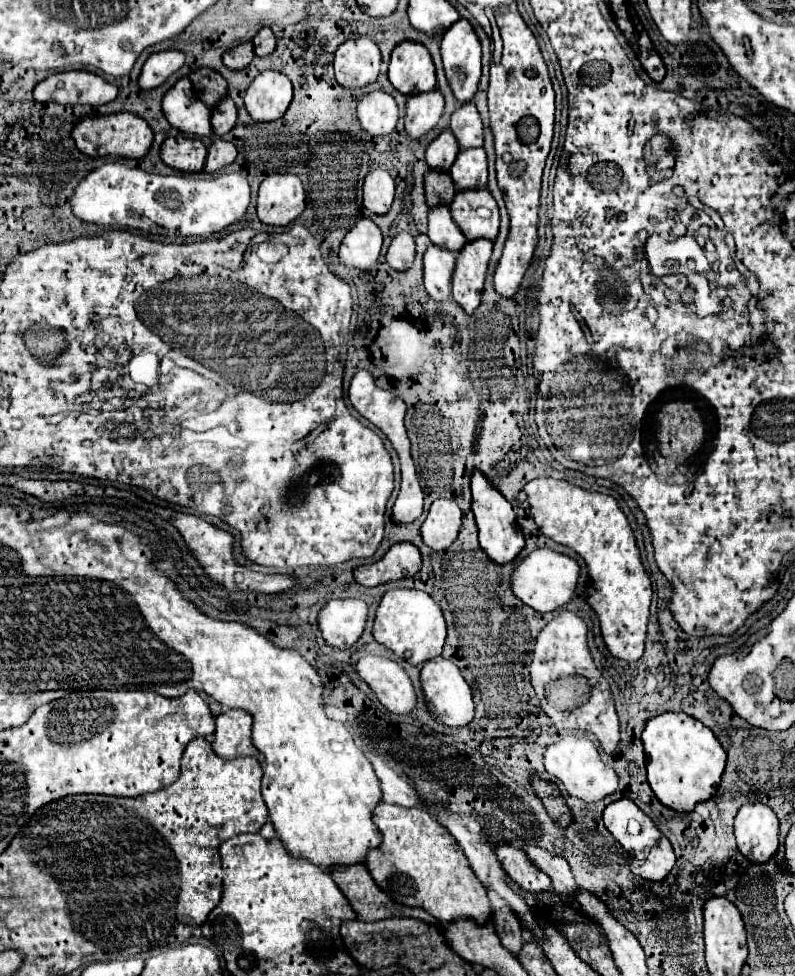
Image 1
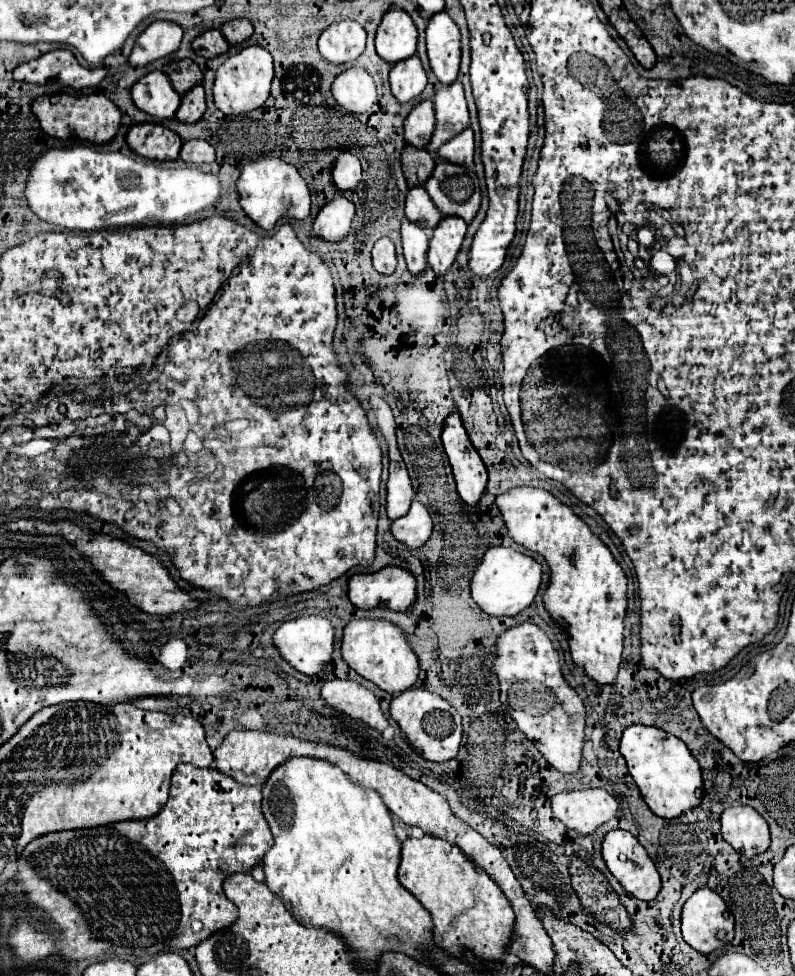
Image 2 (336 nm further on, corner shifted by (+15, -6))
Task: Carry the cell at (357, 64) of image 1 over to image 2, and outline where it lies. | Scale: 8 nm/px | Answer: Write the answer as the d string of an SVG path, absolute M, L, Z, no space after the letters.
M338 22L328 26L318 40L318 50L332 64L354 62L366 46L366 32L358 22Z

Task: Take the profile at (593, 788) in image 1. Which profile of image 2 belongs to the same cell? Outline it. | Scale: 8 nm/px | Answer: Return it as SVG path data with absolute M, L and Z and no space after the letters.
M582 788L582 790L572 790L566 794L556 794L550 798L552 802L552 812L558 820L562 820L568 828L576 828L580 834L590 834L594 832L600 824L608 822L618 808L616 798L606 790L606 788Z

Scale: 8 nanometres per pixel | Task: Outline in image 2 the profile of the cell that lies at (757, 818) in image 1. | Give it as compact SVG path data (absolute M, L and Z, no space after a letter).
M732 806L722 812L722 836L740 854L752 858L770 844L766 820L752 806Z

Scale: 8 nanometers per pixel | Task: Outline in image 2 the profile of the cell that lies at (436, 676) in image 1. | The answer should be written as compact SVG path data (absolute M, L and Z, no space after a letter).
M412 686L412 688L400 692L398 696L394 696L394 700L390 704L390 714L398 722L402 734L410 740L410 744L426 760L444 762L458 754L460 740L462 740L462 718L456 712L456 708L452 708L452 704L448 704L448 700L436 696L434 692Z

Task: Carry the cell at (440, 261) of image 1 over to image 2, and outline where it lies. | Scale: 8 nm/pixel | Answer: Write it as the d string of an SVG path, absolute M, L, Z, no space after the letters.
M410 220L402 222L402 248L408 270L412 274L420 274L426 268L426 252L428 252L428 236L424 228L412 224Z

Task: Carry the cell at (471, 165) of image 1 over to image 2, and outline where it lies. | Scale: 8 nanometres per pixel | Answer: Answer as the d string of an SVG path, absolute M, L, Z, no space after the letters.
M466 128L464 132L460 132L458 136L454 136L448 144L444 144L438 152L438 158L458 164L458 166L472 166L472 158L474 158L474 134L470 128Z

